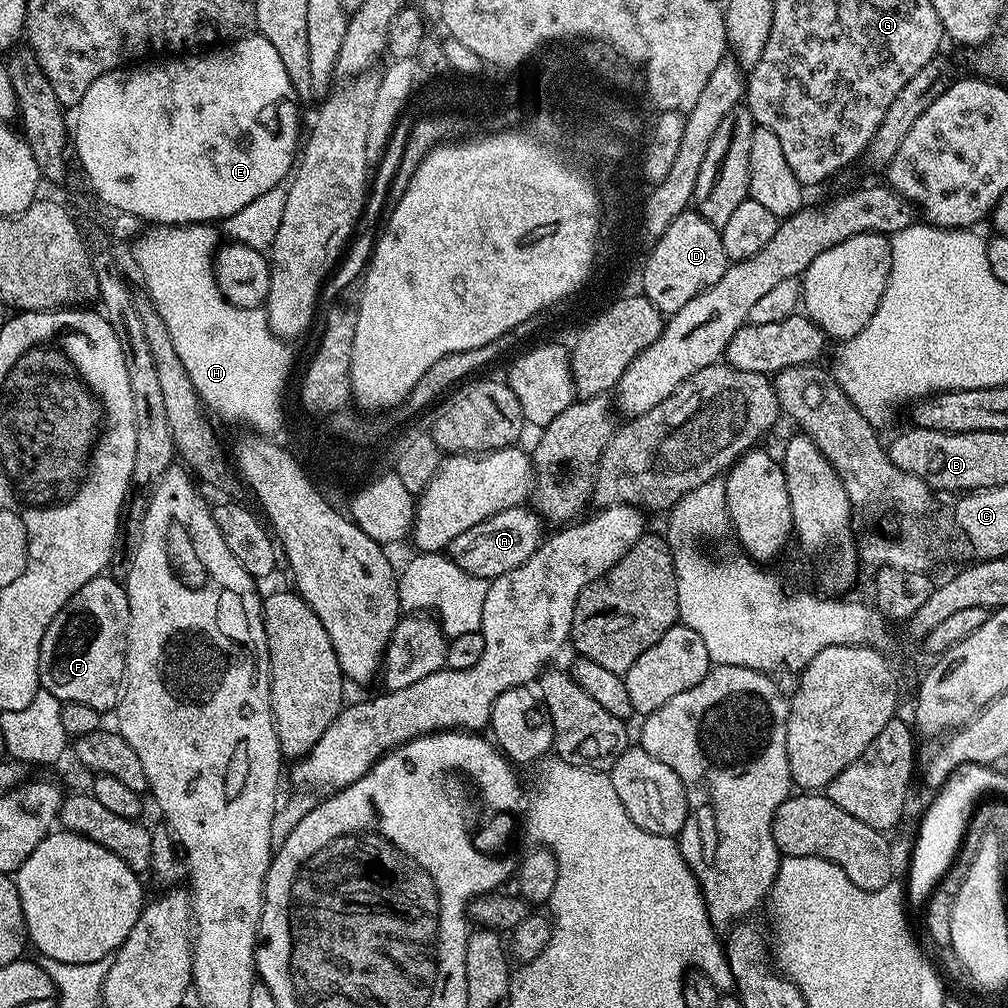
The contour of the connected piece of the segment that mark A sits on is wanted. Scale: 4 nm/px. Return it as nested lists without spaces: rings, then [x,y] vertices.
[[[531,507],[502,510],[486,518],[486,522],[478,522],[478,526],[470,526],[470,530],[458,534],[458,538],[448,544],[446,555],[467,574],[491,582],[495,576],[514,570],[514,566],[522,566],[530,554],[538,551],[546,536],[543,527],[541,517]]]

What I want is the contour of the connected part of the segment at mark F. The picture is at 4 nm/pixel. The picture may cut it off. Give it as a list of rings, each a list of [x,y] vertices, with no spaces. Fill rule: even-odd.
[[[108,574],[95,576],[78,594],[58,610],[46,630],[40,647],[40,686],[61,702],[82,702],[101,714],[108,714],[120,703],[124,686],[124,655],[128,649],[130,606],[125,585]]]

